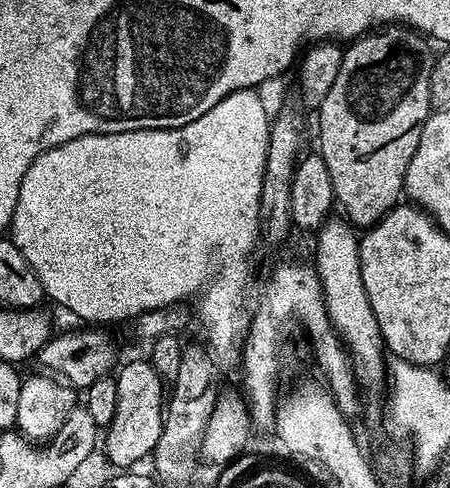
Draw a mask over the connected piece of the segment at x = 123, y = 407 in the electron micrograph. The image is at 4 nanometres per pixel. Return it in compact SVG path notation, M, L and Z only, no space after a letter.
M145 358L131 361L121 373L119 372L115 376L117 382L115 414L109 427L103 432L103 451L114 469L129 470L140 465L137 463L144 456L145 459L152 457L159 442L159 434L163 434L167 384Z

